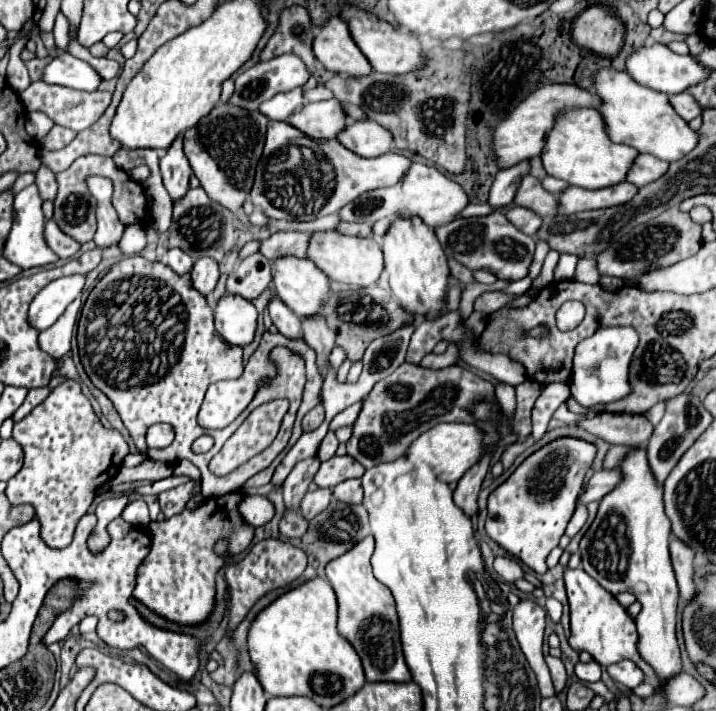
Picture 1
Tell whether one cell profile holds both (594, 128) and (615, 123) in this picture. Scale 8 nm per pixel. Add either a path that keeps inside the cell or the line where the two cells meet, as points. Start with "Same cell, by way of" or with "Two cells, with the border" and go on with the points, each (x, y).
Two cells, with the border (597, 109), (601, 118), (604, 119), (604, 127), (608, 137), (614, 143), (633, 147), (639, 154)

